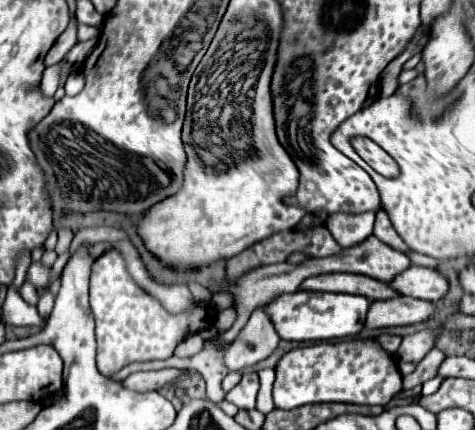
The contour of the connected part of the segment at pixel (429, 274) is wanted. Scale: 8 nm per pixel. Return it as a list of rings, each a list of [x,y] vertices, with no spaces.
[[[408,267],[406,273],[400,273],[392,283],[390,283],[400,295],[424,299],[424,301],[438,301],[450,291],[448,279],[438,273],[436,269],[428,267]]]

